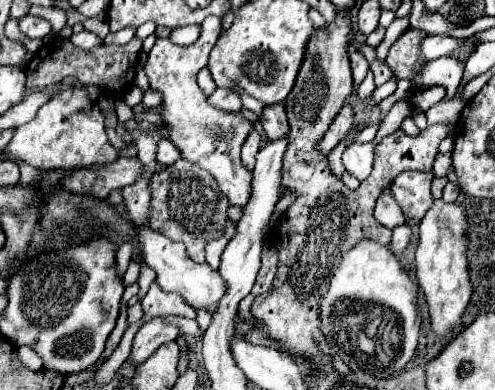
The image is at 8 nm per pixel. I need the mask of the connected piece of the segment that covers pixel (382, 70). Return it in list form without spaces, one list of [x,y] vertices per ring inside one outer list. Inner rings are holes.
[[[351,32],[351,38],[349,38],[349,40],[351,40],[351,44],[361,51],[368,60],[370,64],[370,70],[374,75],[376,86],[386,83],[394,76],[393,71],[389,68],[386,62],[377,60],[374,48],[371,48],[367,45],[360,45],[359,43],[355,42],[355,38],[353,38],[353,32]]]

